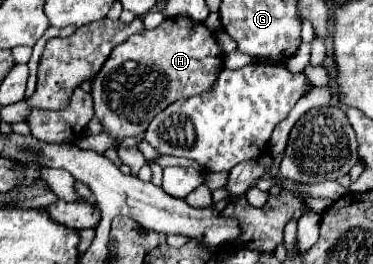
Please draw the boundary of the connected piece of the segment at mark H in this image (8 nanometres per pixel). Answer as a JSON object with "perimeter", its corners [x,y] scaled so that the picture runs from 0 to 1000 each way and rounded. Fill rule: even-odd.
{"perimeter":[[[499,61],[450,68],[429,98],[370,121],[300,189],[268,280],[247,295],[252,432],[279,477],[279,500],[322,545],[343,515],[386,508],[397,462],[461,386],[558,341],[595,242],[601,205],[579,167],[579,121],[558,121],[542,83]],[[332,235],[365,235],[370,250],[327,250]]]}

